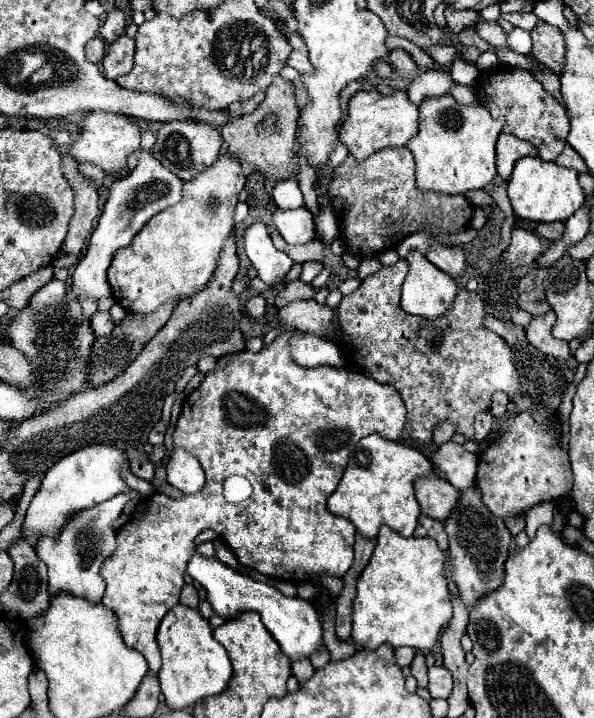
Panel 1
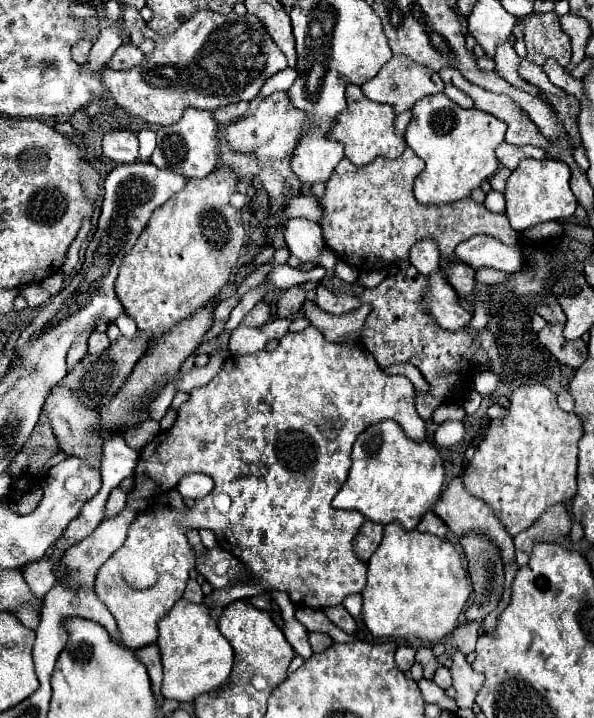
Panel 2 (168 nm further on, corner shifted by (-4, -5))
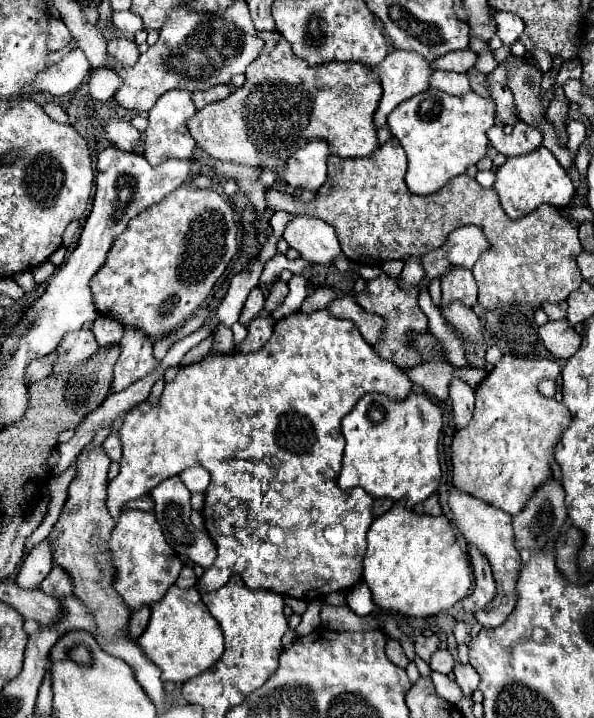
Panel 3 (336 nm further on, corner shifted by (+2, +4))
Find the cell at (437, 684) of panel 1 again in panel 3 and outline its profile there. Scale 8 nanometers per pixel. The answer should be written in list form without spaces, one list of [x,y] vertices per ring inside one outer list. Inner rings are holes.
[[[438,649],[438,651],[432,655],[432,659],[430,659],[430,667],[432,667],[434,671],[438,671],[438,673],[448,675],[448,673],[454,669],[454,657],[452,657],[450,651],[446,651],[446,649]]]

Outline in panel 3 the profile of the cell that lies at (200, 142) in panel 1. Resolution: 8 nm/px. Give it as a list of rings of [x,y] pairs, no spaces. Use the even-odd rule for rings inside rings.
[[[184,89],[168,91],[156,101],[152,111],[148,113],[148,129],[144,133],[146,135],[144,157],[152,165],[160,165],[166,159],[190,159],[192,157],[192,153],[196,149],[196,141],[192,139],[192,135],[186,127],[186,119],[190,119],[194,113],[196,113],[196,107],[192,103],[192,93],[184,91]]]

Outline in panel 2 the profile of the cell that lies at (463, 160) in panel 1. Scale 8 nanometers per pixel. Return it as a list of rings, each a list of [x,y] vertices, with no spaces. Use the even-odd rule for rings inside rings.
[[[446,94],[426,96],[412,108],[412,122],[406,128],[406,144],[426,162],[426,168],[414,182],[414,196],[422,204],[448,204],[468,198],[474,188],[492,178],[498,170],[494,148],[504,142],[506,122],[480,112],[464,110]]]

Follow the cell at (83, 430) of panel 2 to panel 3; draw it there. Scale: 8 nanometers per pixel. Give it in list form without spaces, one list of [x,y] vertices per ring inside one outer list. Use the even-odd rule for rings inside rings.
[[[86,447],[82,451],[76,477],[68,487],[68,499],[62,507],[56,525],[46,537],[46,541],[50,541],[52,545],[54,563],[60,565],[70,575],[74,583],[74,593],[92,613],[102,641],[116,639],[120,635],[128,637],[128,623],[130,623],[130,611],[114,589],[116,567],[112,563],[112,555],[108,549],[110,533],[116,527],[106,507],[108,467],[110,467],[110,459],[102,451],[102,447],[94,447],[94,449]]]

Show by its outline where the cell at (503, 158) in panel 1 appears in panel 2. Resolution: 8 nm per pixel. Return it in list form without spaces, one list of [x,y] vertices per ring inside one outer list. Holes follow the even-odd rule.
[[[502,142],[502,144],[496,146],[496,158],[498,158],[498,162],[500,162],[504,168],[516,170],[518,162],[524,160],[524,158],[542,160],[542,158],[546,158],[546,156],[544,156],[544,150],[542,150],[542,148],[536,148],[536,146],[514,146],[514,144]]]

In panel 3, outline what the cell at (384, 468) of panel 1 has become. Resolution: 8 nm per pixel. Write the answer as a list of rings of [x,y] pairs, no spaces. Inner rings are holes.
[[[384,393],[364,395],[342,419],[346,439],[340,489],[362,487],[372,497],[406,499],[408,509],[430,497],[440,485],[438,439],[442,409],[426,393],[410,393],[406,399],[392,399]]]

